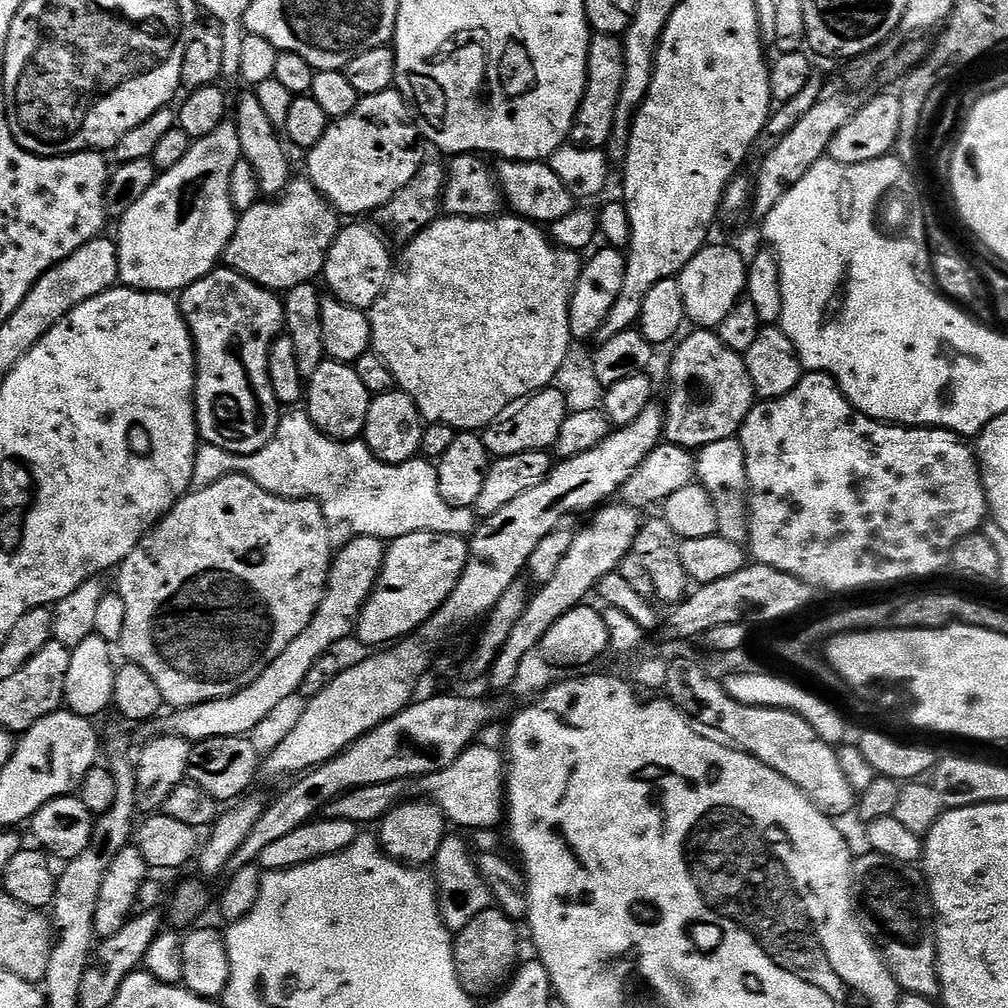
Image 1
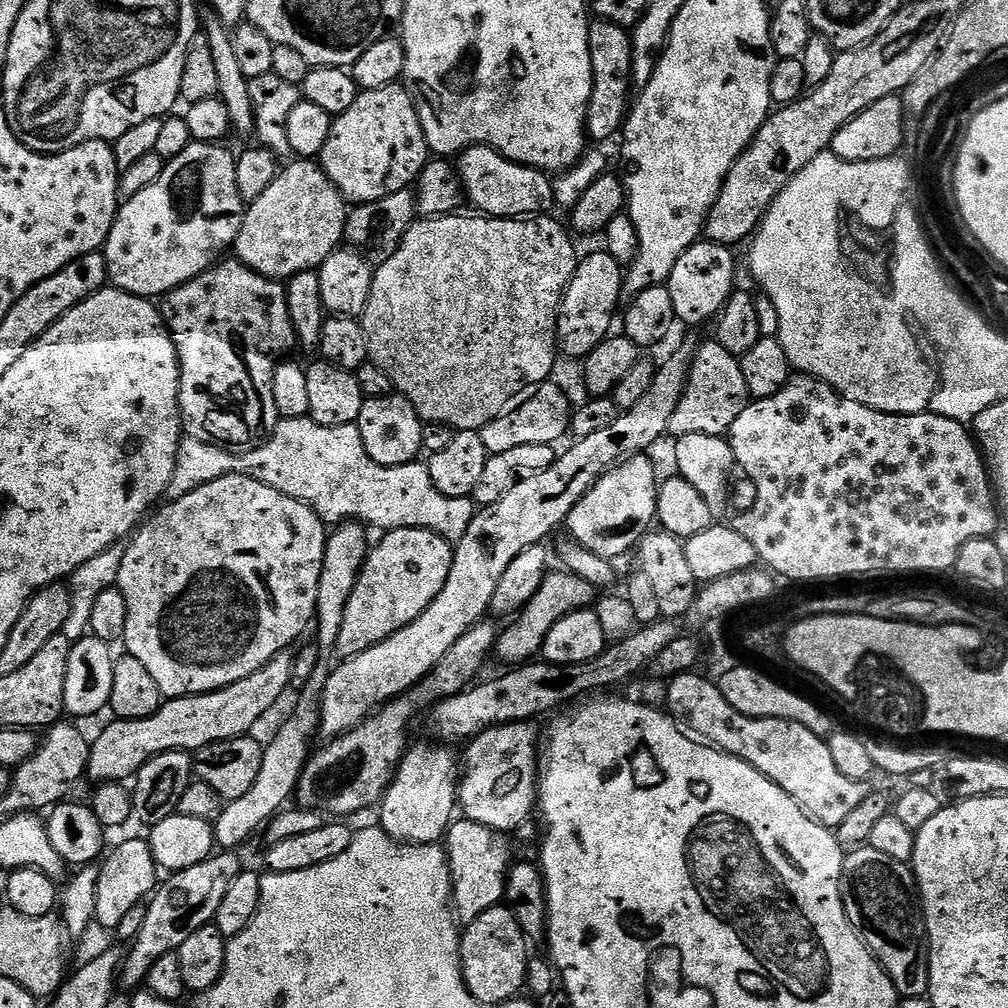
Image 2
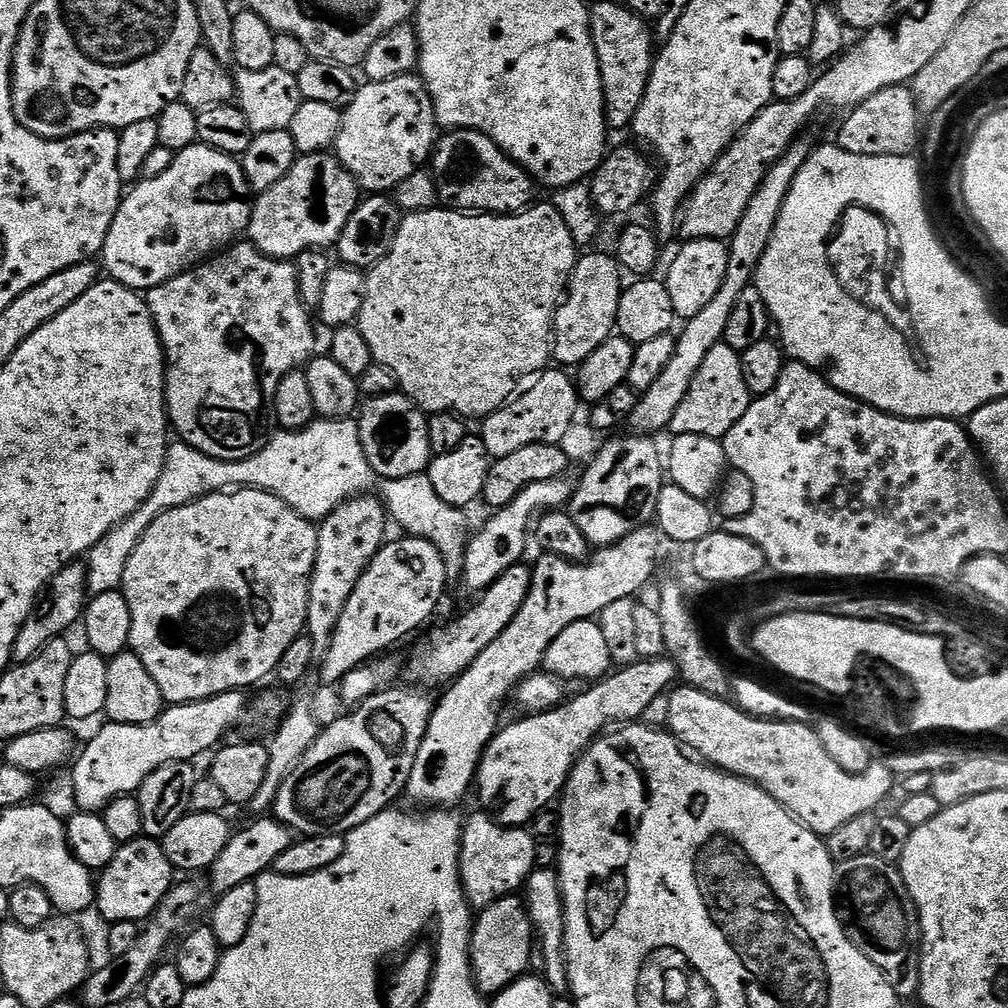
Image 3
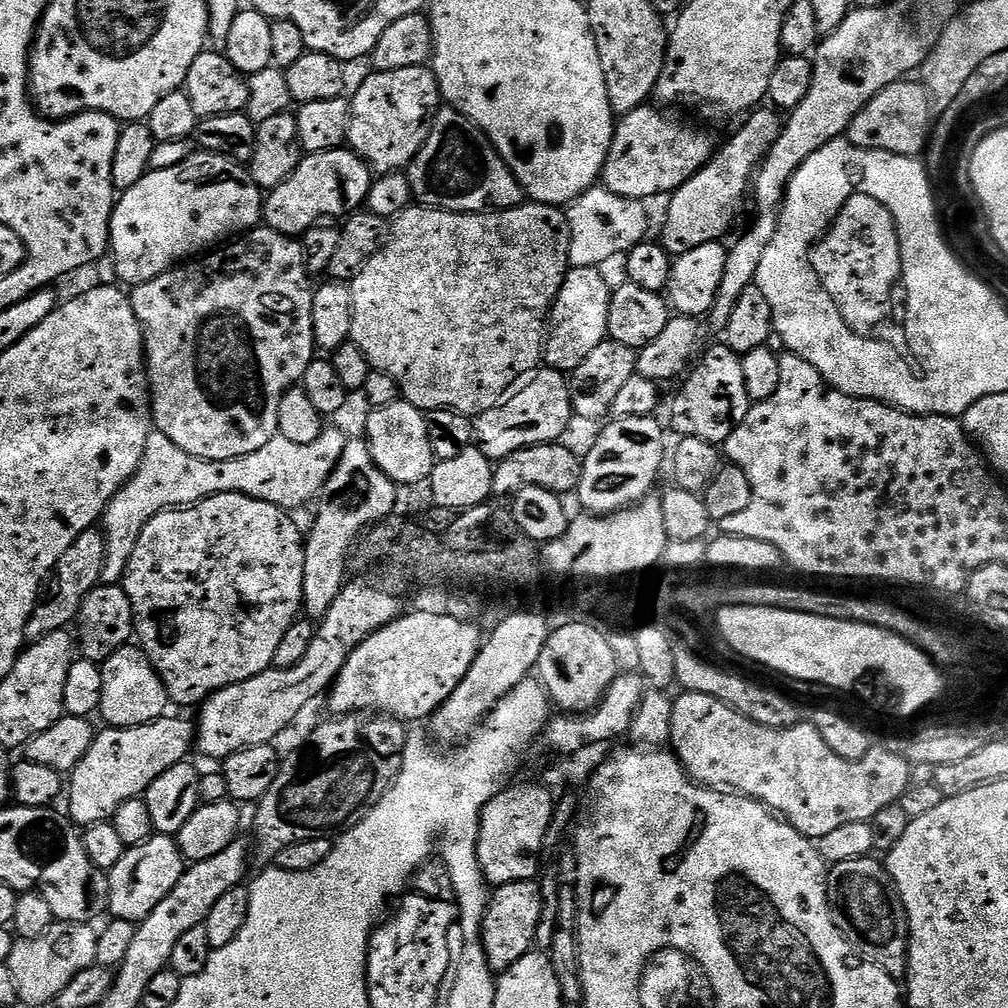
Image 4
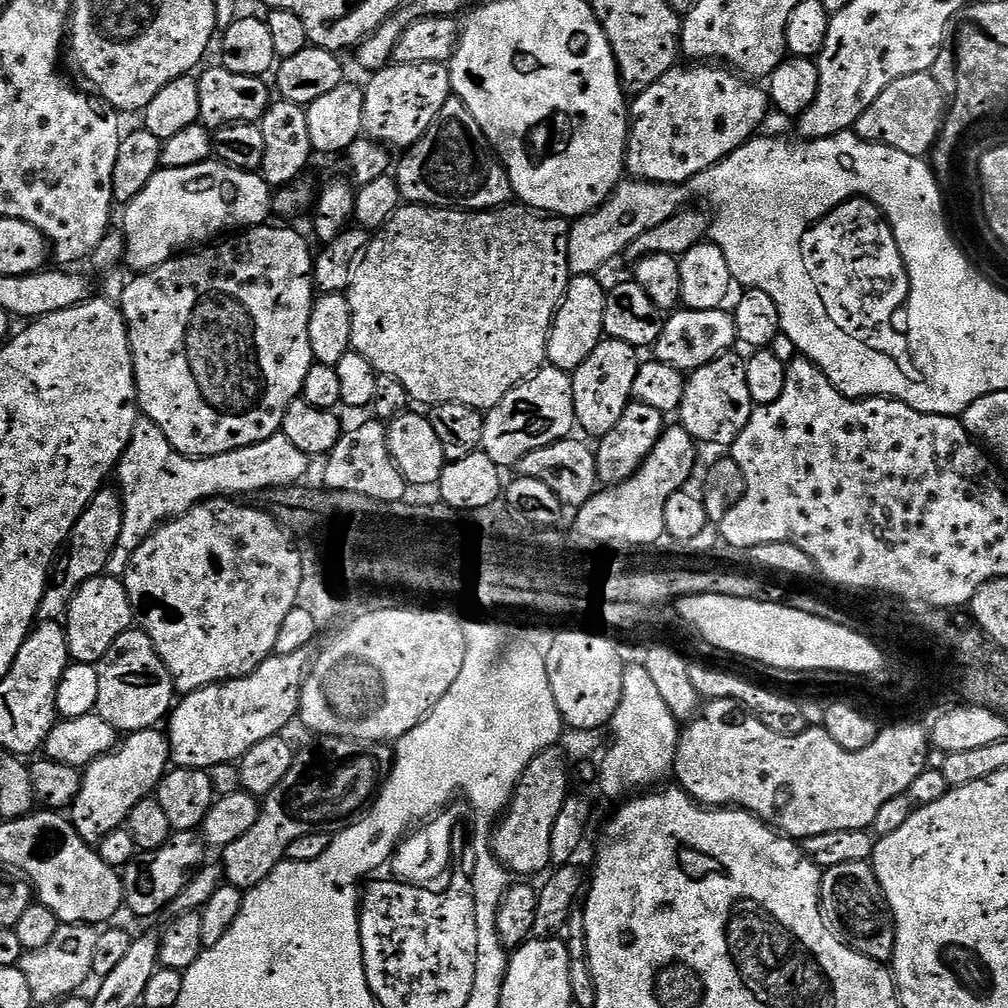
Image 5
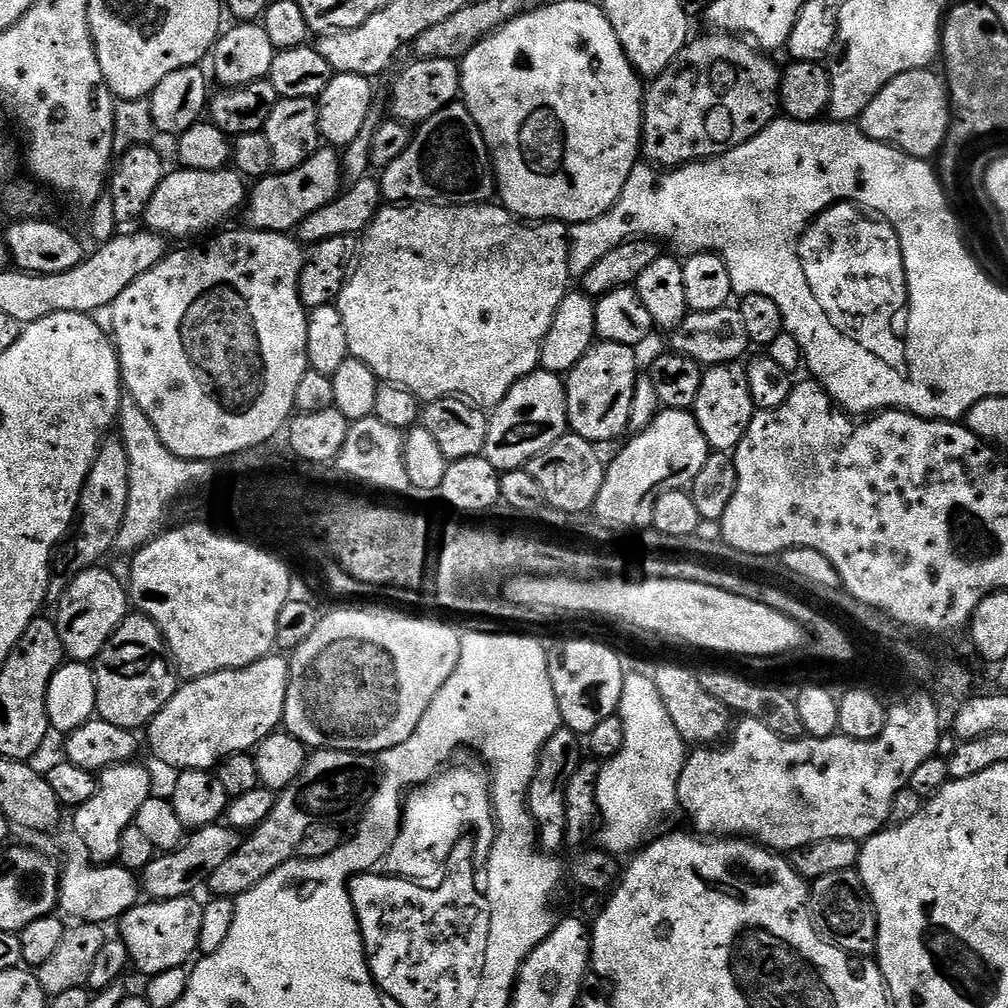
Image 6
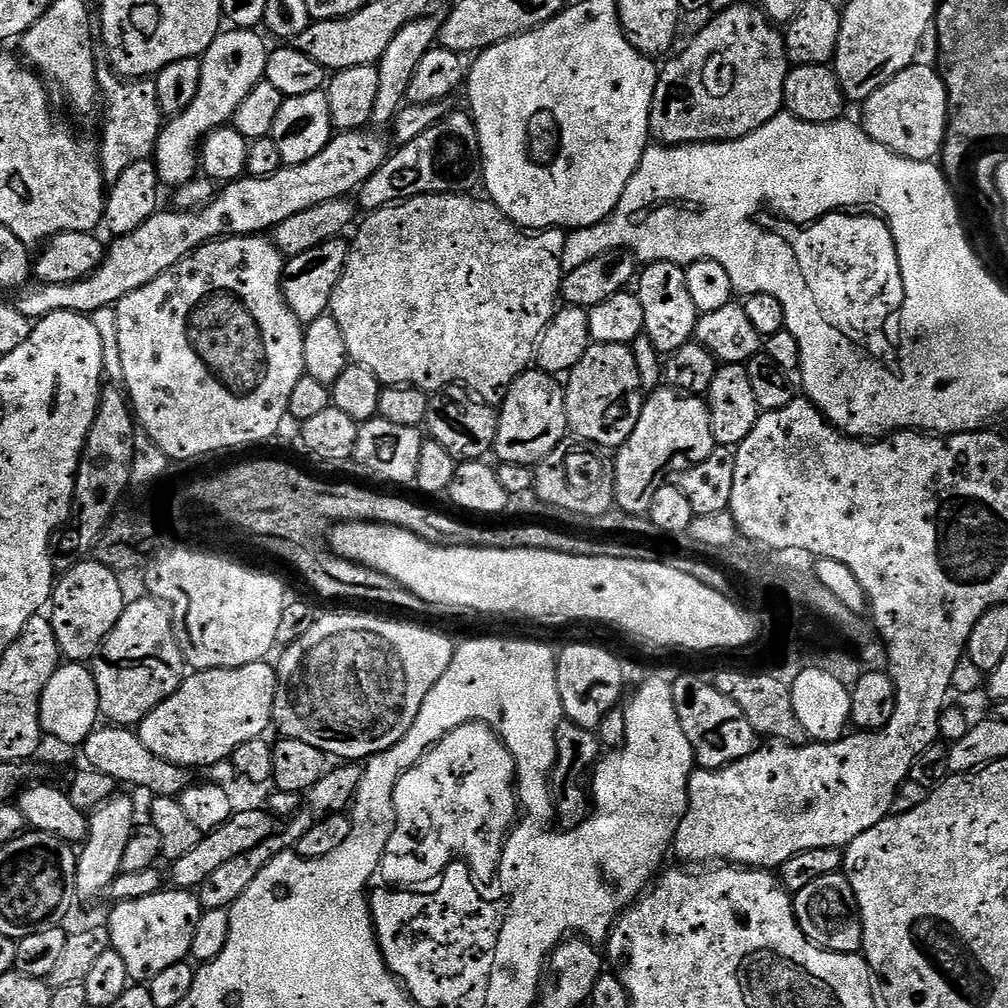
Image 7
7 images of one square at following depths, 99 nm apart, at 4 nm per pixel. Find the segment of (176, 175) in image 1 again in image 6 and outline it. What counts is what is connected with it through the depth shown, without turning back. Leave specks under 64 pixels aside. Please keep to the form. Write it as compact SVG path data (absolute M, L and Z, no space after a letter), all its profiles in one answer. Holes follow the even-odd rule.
M206 170L169 171L164 181L154 190L154 198L150 198L150 206L146 206L142 220L147 231L157 232L159 236L184 242L187 236L200 236L219 229L223 220L228 220L236 211L243 209L250 188L245 177L235 170L207 172ZM245 184L245 185L244 185ZM217 227L217 228L216 228ZM211 228L216 228L212 229ZM209 231L209 232L208 232ZM203 232L208 232L204 233Z

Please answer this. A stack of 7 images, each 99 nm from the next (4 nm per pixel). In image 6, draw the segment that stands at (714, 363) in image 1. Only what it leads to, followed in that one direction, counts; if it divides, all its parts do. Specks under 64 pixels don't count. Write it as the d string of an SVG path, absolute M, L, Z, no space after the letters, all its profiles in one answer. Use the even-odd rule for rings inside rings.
M743 363L713 364L704 373L702 390L698 390L694 415L706 434L712 452L735 453L758 409L750 394L748 369Z

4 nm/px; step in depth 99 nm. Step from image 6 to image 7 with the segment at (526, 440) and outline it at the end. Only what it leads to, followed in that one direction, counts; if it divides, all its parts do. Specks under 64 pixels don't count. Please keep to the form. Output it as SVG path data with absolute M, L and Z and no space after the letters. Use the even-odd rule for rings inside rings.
M529 370L520 373L504 393L498 408L500 421L494 456L506 464L539 465L569 435L568 415L564 401L565 385L551 372Z

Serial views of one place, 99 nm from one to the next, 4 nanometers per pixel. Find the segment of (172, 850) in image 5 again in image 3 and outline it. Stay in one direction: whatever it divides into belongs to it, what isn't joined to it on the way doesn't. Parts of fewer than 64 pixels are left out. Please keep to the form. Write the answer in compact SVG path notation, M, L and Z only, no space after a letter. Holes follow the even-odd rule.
M141 838L121 844L111 862L99 873L94 907L112 924L123 920L147 921L172 889L172 875L173 866L159 839Z

